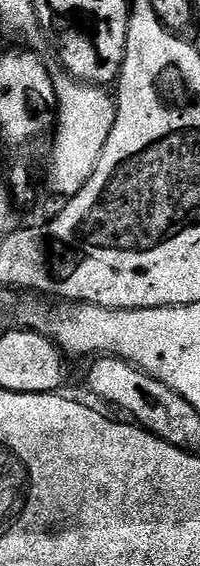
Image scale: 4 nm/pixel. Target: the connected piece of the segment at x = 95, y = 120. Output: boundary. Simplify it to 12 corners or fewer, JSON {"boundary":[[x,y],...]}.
{"boundary":[[55,79],[54,193],[88,183],[114,128],[107,89]]}

